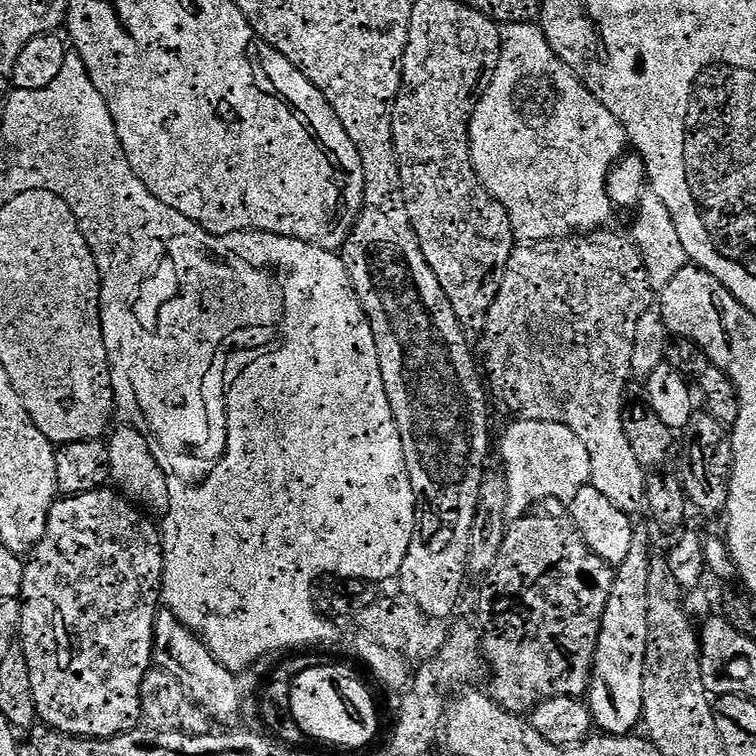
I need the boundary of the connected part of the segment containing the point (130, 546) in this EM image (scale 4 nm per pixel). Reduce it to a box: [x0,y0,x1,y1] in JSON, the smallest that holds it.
[19,486,164,740]

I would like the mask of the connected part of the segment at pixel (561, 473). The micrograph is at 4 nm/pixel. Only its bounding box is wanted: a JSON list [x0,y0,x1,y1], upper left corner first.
[500,421,592,521]

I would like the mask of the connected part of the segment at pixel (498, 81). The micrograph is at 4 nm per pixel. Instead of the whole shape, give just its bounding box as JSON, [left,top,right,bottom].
[469,23,629,242]

